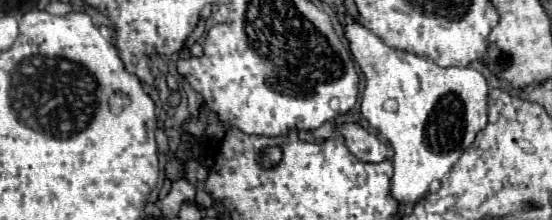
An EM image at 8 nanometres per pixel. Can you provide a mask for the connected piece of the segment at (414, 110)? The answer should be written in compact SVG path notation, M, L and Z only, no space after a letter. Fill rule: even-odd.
M344 17L344 27L350 41L350 51L366 77L362 117L368 119L368 123L376 127L394 149L394 175L390 181L390 195L398 203L418 201L430 191L432 181L446 179L454 163L474 141L476 133L484 129L488 83L476 69L444 69L430 59L392 49L350 17ZM452 93L460 101L460 119L442 121L438 127L434 127L436 123L430 121L434 107Z

